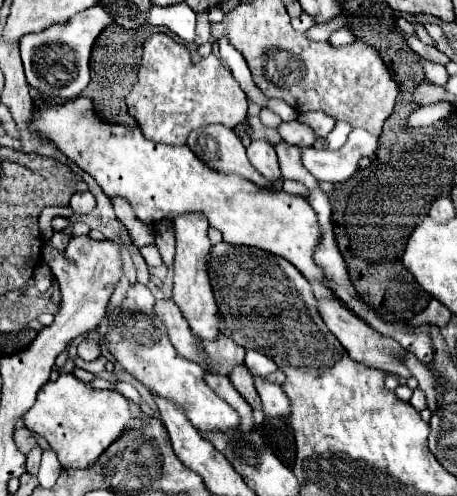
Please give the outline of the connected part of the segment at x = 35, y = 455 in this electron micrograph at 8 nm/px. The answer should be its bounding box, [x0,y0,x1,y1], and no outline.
[26,446,41,475]

